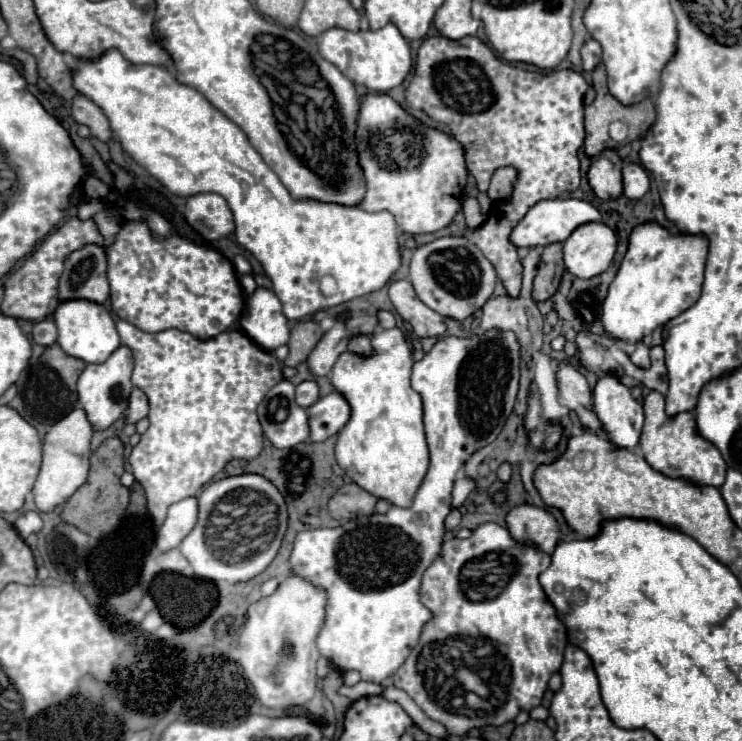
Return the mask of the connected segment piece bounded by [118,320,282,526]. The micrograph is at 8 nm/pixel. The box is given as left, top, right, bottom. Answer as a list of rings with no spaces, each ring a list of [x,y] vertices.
[[[118,320],[118,334],[122,338],[122,344],[126,344],[132,354],[134,354],[134,372],[132,372],[132,384],[136,388],[140,388],[146,396],[148,396],[148,404],[150,404],[150,414],[148,414],[148,420],[150,420],[150,426],[148,430],[140,436],[140,442],[132,448],[130,452],[130,468],[132,468],[132,474],[134,478],[142,484],[144,492],[146,492],[146,498],[148,498],[148,512],[150,516],[154,518],[154,524],[156,526],[162,526],[162,522],[166,520],[166,512],[168,508],[182,500],[182,498],[190,498],[190,496],[198,496],[202,486],[206,486],[220,470],[224,470],[224,466],[228,464],[228,460],[232,458],[254,458],[260,454],[262,450],[262,442],[264,442],[264,434],[262,434],[262,426],[258,422],[258,414],[256,414],[256,408],[258,404],[262,402],[262,398],[266,396],[266,392],[276,386],[280,380],[282,380],[282,370],[280,370],[280,364],[276,360],[274,354],[270,352],[264,352],[260,346],[256,346],[254,342],[250,342],[250,338],[246,338],[246,334],[242,334],[240,330],[226,330],[214,338],[208,338],[208,340],[200,340],[200,338],[194,338],[192,334],[188,332],[182,332],[182,330],[162,330],[162,332],[156,332],[156,334],[150,334],[150,332],[144,332],[144,330],[138,330],[136,326],[132,326],[130,322],[124,322],[124,320]]]

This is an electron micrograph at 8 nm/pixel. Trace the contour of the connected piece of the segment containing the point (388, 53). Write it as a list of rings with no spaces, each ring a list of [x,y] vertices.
[[[386,24],[380,30],[366,30],[366,32],[362,30],[348,32],[342,28],[330,28],[318,36],[318,50],[328,62],[338,66],[338,70],[346,74],[346,78],[376,92],[388,92],[400,86],[412,68],[410,46],[394,24]]]

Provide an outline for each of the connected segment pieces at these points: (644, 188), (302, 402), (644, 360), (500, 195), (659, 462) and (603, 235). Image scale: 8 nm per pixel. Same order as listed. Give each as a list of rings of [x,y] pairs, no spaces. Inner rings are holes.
[[[626,164],[622,168],[622,174],[624,174],[624,196],[636,200],[648,192],[650,178],[640,164]]]
[[[304,380],[296,386],[296,402],[302,408],[310,408],[320,398],[320,386],[314,380]]]
[[[638,342],[638,344],[636,344],[636,348],[634,348],[634,352],[630,354],[632,364],[636,364],[638,368],[650,368],[648,352],[650,352],[650,348],[648,348],[644,342]]]
[[[500,168],[494,172],[490,188],[488,188],[488,196],[498,202],[498,200],[508,200],[512,190],[514,190],[514,182],[518,178],[518,172],[514,168]]]
[[[650,392],[644,398],[644,428],[640,436],[640,450],[646,458],[646,462],[670,476],[670,478],[688,478],[696,484],[706,486],[722,486],[726,476],[726,462],[720,454],[720,450],[706,438],[698,434],[694,412],[680,412],[676,416],[668,416],[664,412],[664,396],[658,392]]]
[[[602,222],[578,226],[564,242],[564,264],[578,278],[602,274],[616,252],[616,234]]]

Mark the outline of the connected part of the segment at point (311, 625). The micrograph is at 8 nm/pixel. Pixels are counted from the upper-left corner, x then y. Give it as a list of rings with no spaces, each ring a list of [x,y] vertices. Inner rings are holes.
[[[290,574],[274,594],[248,606],[246,622],[240,632],[240,664],[254,686],[254,696],[274,710],[306,704],[316,692],[316,662],[320,650],[316,638],[326,618],[326,592],[310,586],[298,574]],[[290,646],[290,654],[284,648]]]

